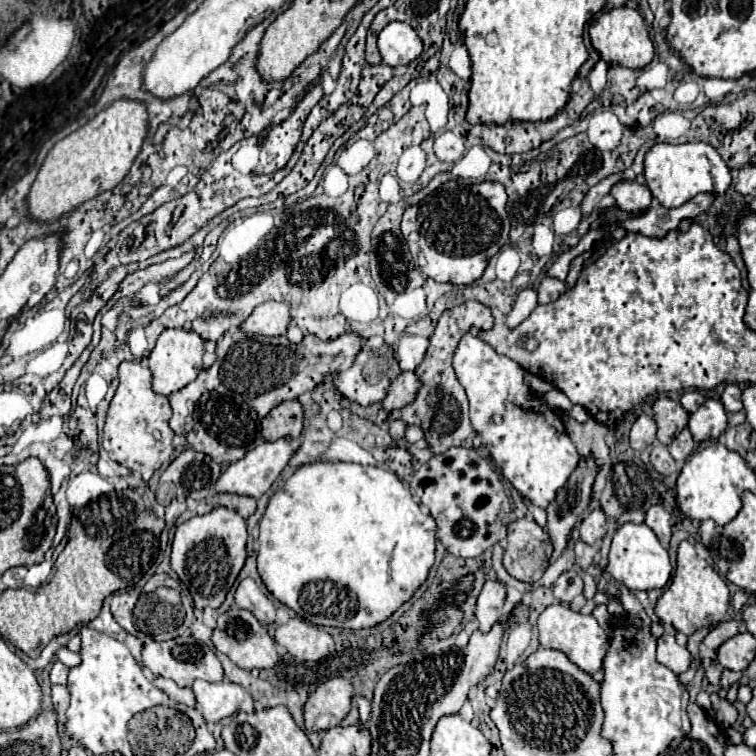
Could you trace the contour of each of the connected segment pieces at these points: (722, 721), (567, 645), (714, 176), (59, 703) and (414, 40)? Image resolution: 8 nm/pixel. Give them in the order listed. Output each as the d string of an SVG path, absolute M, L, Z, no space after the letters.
M717 693L711 695L711 703L713 703L713 709L717 713L719 727L727 729L727 727L731 727L737 721L737 709L733 707L733 703L729 703L727 699L721 699Z
M555 603L555 605L549 605L539 615L537 627L539 627L541 647L557 649L557 651L565 653L569 657L569 661L573 661L581 671L585 671L589 675L593 675L595 671L601 669L601 659L605 657L605 651L609 647L609 637L599 627L599 623L595 621L593 615L581 615L581 613L575 613L561 603Z
M657 143L645 155L645 179L653 197L667 209L681 207L699 193L713 193L721 197L731 187L731 169L709 143Z
M53 685L53 707L59 715L59 723L65 723L65 711L69 707L69 691L63 685Z
M393 21L379 33L379 53L389 67L409 65L421 55L423 43L409 23Z

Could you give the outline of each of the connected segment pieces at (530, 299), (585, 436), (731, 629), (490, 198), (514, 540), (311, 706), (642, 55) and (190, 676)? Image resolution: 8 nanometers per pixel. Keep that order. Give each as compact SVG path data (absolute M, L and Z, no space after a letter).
M533 287L523 289L523 291L517 295L511 313L507 315L507 321L505 321L507 327L511 327L511 329L517 327L523 319L529 317L529 313L531 313L535 307L537 307L537 291L535 291Z
M557 411L563 421L565 421L565 429L571 435L573 443L577 445L577 451L583 459L593 457L597 461L599 467L603 467L609 461L609 449L605 445L605 433L607 427L603 423L597 423L595 419L587 421L587 423L577 423L573 417L569 417L565 411Z
M725 621L725 623L719 623L717 627L713 627L711 629L711 633L703 639L703 643L709 647L709 649L713 649L713 651L717 651L729 637L735 637L737 635L737 621Z
M449 181L421 203L409 207L403 215L401 231L419 271L439 283L475 283L483 275L489 259L509 241L511 223L505 203L507 193L501 183L483 181L465 185Z
M523 517L509 523L507 545L503 557L505 571L519 581L539 583L549 565L549 535L531 517Z
M329 679L321 683L305 703L305 729L325 731L337 727L349 713L353 685L349 679Z
M629 7L611 9L611 11L605 11L603 15L599 15L591 23L589 35L591 35L593 47L599 51L601 59L609 65L623 65L623 67L629 67L629 69L643 69L651 63L653 53L655 53L643 17L639 15L639 11L629 9Z
M177 637L171 641L163 641L163 643L151 641L143 647L143 659L141 661L153 675L169 677L181 687L191 687L195 679L213 681L213 683L223 679L221 661L215 657L215 653L203 641L199 641L195 637Z

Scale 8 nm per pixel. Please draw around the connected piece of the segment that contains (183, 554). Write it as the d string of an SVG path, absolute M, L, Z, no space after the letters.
M217 507L207 515L193 517L181 523L175 531L171 569L179 575L181 583L189 589L197 609L219 609L225 601L231 585L235 583L239 571L247 559L247 527L245 519L235 511Z

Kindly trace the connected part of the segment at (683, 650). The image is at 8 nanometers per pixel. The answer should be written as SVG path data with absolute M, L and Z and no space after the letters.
M665 633L657 639L657 661L671 669L675 675L681 675L691 665L691 653L687 651L687 647L677 645L673 635Z

